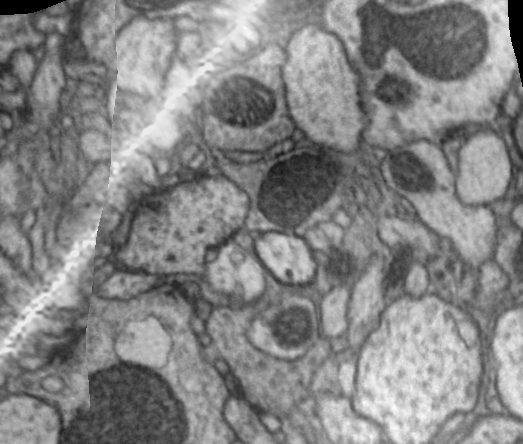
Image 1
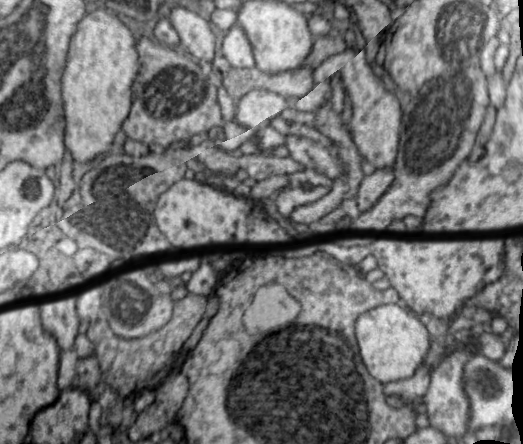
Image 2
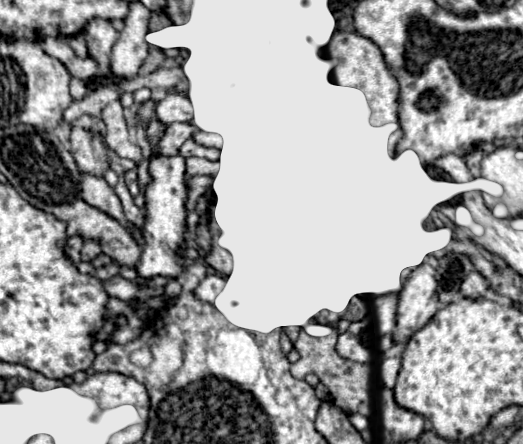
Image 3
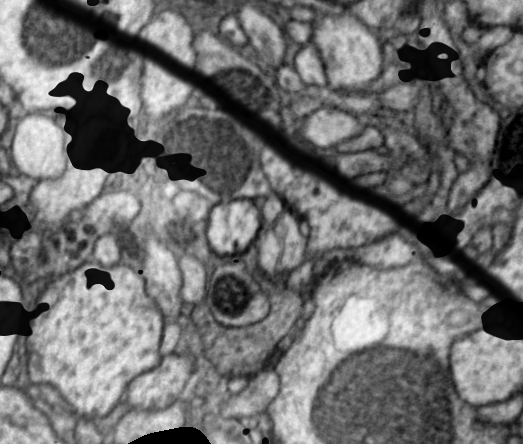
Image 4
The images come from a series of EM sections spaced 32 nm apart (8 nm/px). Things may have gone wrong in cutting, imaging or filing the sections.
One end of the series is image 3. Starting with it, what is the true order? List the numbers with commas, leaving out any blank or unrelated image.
3, 1, 4, 2

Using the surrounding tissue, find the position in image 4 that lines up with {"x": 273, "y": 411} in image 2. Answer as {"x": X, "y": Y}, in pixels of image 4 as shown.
{"x": 351, "y": 434}

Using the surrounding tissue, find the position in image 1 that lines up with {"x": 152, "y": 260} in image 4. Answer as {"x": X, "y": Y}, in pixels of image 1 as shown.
{"x": 374, "y": 293}

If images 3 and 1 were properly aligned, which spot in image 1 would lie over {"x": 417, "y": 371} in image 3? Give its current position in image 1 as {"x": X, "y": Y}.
{"x": 371, "y": 377}

